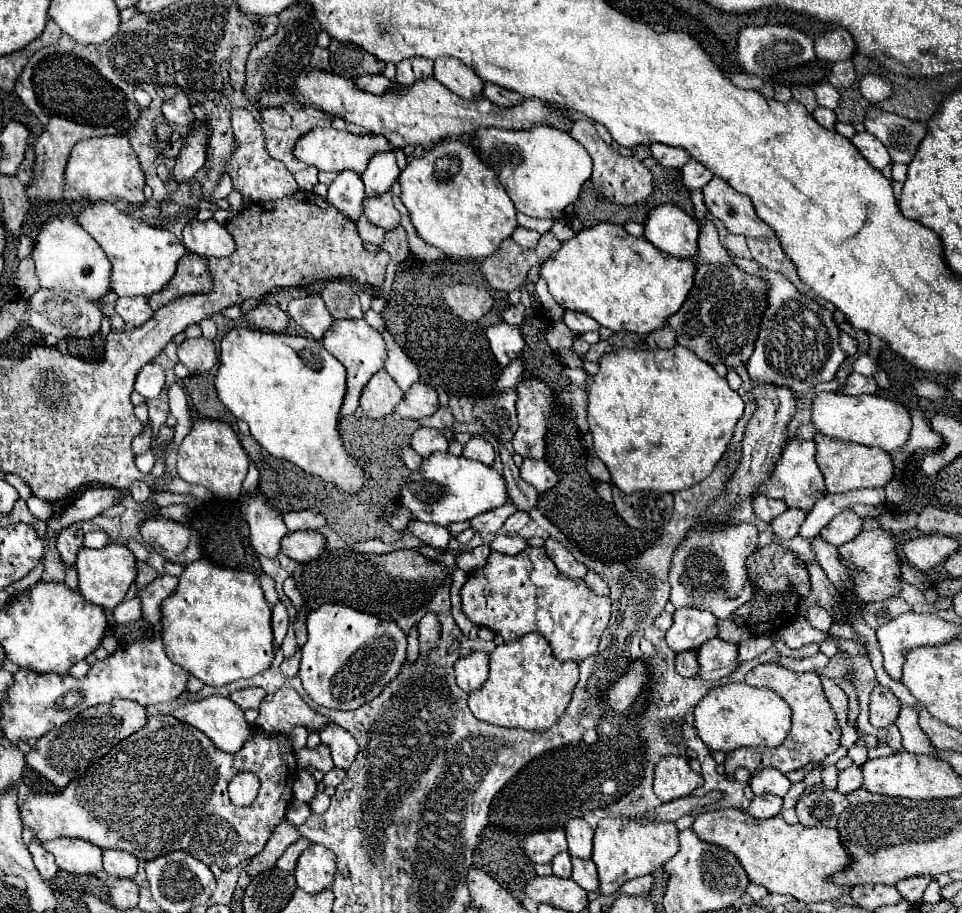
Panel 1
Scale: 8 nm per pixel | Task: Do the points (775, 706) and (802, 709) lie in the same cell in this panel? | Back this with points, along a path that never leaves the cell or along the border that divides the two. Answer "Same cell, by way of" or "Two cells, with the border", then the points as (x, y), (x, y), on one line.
Two cells, with the border (740, 748), (780, 746), (789, 735), (792, 726), (792, 710), (784, 698), (781, 698), (777, 692), (770, 688), (751, 686), (745, 681)

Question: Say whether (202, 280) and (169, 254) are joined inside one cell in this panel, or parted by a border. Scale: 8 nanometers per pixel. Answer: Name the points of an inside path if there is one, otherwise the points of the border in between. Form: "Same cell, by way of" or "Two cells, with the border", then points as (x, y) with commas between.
Two cells, with the border (148, 297), (155, 294), (155, 292), (160, 292), (169, 284), (173, 276), (175, 276), (181, 258), (188, 253)

